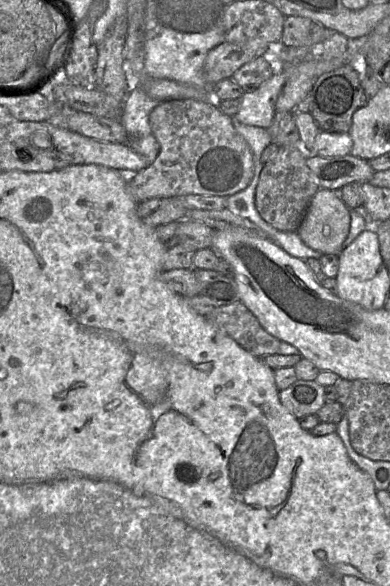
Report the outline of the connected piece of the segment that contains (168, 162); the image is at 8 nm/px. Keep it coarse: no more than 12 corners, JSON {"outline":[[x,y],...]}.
{"outline":[[164,101],[160,152],[129,179],[138,203],[230,196],[251,148],[217,105]]}

